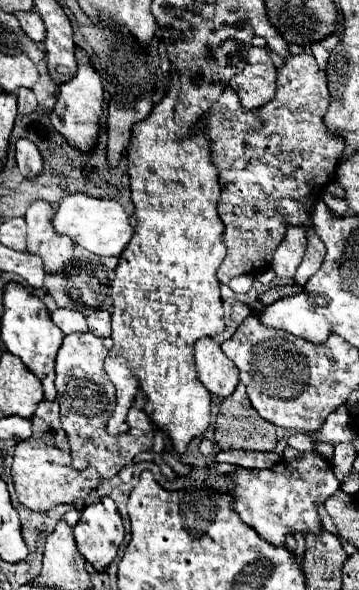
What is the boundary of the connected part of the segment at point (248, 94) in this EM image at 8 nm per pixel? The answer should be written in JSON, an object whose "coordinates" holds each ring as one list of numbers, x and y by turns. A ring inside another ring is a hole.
{"coordinates":[[250,48,244,72,230,80,246,110,262,108,276,94,276,70,268,56,268,48]]}

